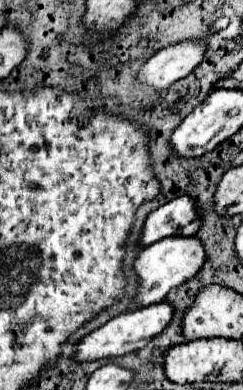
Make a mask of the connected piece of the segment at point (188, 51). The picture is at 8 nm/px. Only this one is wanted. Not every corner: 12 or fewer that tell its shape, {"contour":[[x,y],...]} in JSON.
{"contour":[[197,40],[159,50],[135,74],[135,82],[167,90],[203,58]]}

